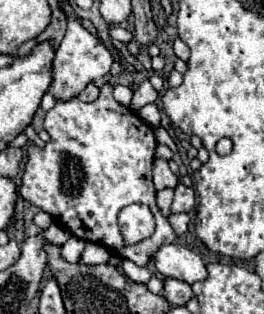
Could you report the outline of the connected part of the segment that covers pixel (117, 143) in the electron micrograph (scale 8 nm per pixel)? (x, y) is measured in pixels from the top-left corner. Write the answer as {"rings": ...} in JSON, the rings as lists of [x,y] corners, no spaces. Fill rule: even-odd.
{"rings":[[[103,85],[99,99],[93,103],[83,103],[79,99],[59,101],[47,111],[45,129],[51,135],[51,143],[47,143],[45,149],[29,147],[29,161],[19,193],[25,201],[53,215],[59,225],[79,239],[111,247],[135,265],[147,267],[151,253],[155,253],[159,245],[175,243],[177,235],[155,201],[157,191],[151,181],[157,147],[155,131],[129,107],[119,105],[111,93],[113,87]],[[131,203],[147,203],[155,215],[157,227],[149,239],[121,249],[123,241],[117,227],[117,213]]]}

